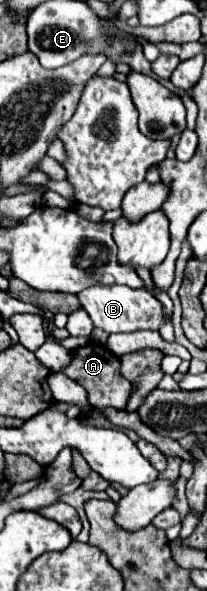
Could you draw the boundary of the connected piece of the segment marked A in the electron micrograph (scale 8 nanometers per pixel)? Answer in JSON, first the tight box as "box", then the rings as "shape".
{"box":[63,343,131,409],"shape":[[[87,343],[83,347],[77,347],[71,351],[71,363],[63,369],[63,373],[71,379],[75,379],[85,391],[87,399],[93,407],[115,407],[115,409],[125,409],[127,399],[131,393],[131,383],[119,375],[119,357],[113,355],[105,345],[101,343]]]}

